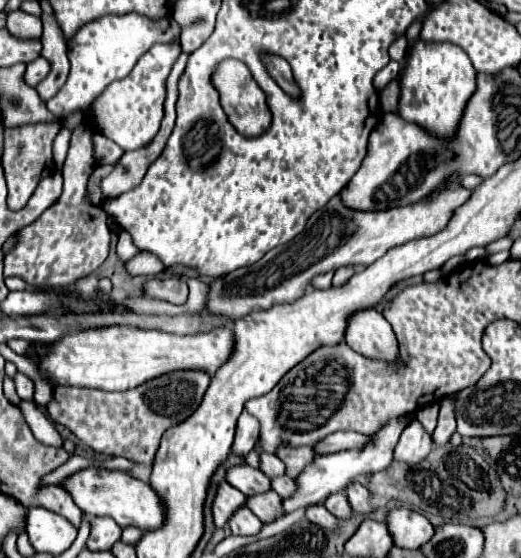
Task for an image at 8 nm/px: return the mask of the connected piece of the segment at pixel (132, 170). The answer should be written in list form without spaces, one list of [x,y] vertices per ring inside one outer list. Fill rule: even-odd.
[[[183,53],[179,59],[177,59],[177,63],[173,65],[173,71],[171,71],[171,75],[169,75],[169,79],[167,79],[167,99],[165,99],[165,117],[163,117],[163,123],[161,123],[159,133],[155,135],[155,139],[149,143],[149,145],[145,145],[145,147],[141,147],[141,149],[135,149],[135,151],[127,151],[123,157],[121,157],[121,161],[119,161],[119,165],[107,175],[107,177],[103,177],[101,179],[101,183],[99,183],[99,189],[101,189],[101,193],[103,193],[103,197],[105,199],[115,199],[115,197],[119,197],[121,193],[125,193],[125,191],[131,191],[131,189],[135,189],[139,183],[141,183],[141,179],[143,179],[143,175],[147,173],[147,167],[161,155],[161,151],[163,151],[163,147],[165,147],[165,143],[167,143],[167,139],[169,139],[169,135],[171,135],[171,131],[173,131],[173,125],[175,125],[175,103],[177,103],[177,83],[179,83],[179,77],[183,75],[183,71],[185,71],[185,63],[187,63],[187,53]]]

